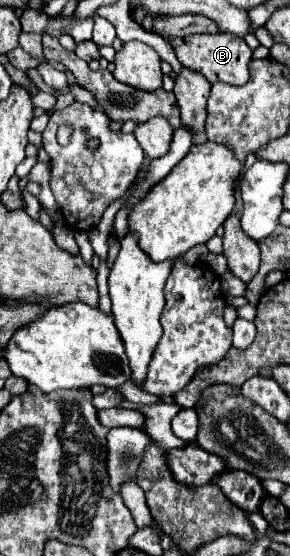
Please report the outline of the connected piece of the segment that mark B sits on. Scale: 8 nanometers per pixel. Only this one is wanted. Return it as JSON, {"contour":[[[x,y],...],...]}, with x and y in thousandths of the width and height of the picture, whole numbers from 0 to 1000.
{"contour":[[[745,59],[745,63],[676,63],[676,67],[628,67],[593,70],[579,63],[559,63],[593,85],[614,103],[614,110],[690,135],[703,135],[724,149],[766,146],[786,153],[841,153],[855,146],[855,113],[869,106],[869,88],[848,81],[834,67],[814,67],[800,59]]]}

